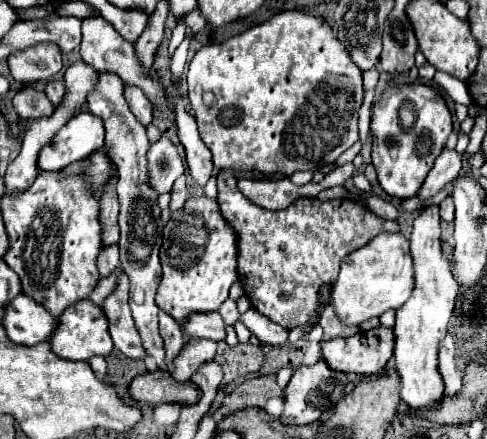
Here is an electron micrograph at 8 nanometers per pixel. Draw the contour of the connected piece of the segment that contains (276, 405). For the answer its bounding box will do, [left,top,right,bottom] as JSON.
[263,397,284,418]

